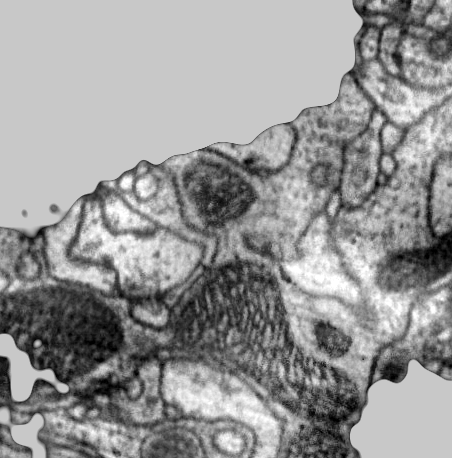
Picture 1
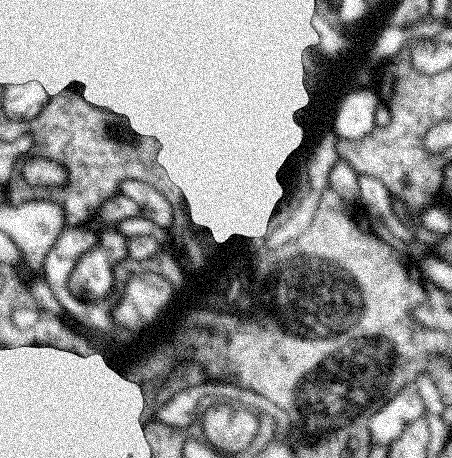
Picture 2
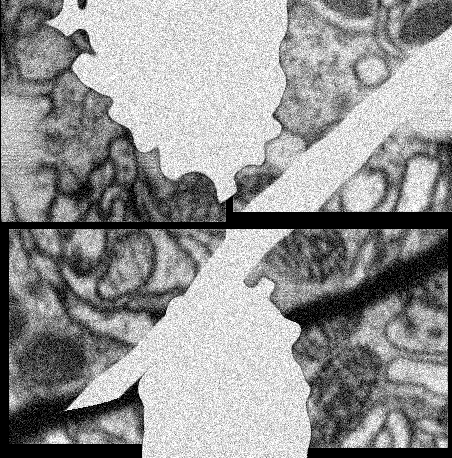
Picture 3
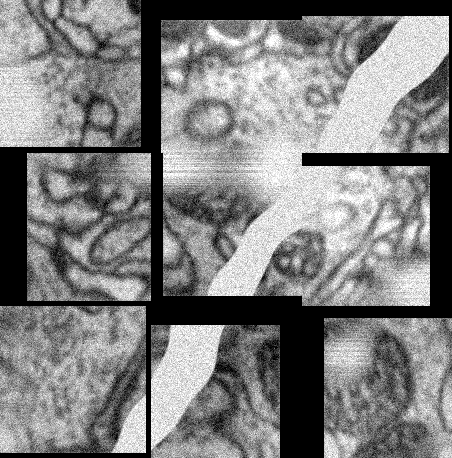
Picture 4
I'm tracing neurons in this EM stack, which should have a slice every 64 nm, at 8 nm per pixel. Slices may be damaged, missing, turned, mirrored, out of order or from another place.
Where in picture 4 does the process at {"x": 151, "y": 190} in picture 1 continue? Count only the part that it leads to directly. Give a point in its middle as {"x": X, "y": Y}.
{"x": 121, "y": 203}

